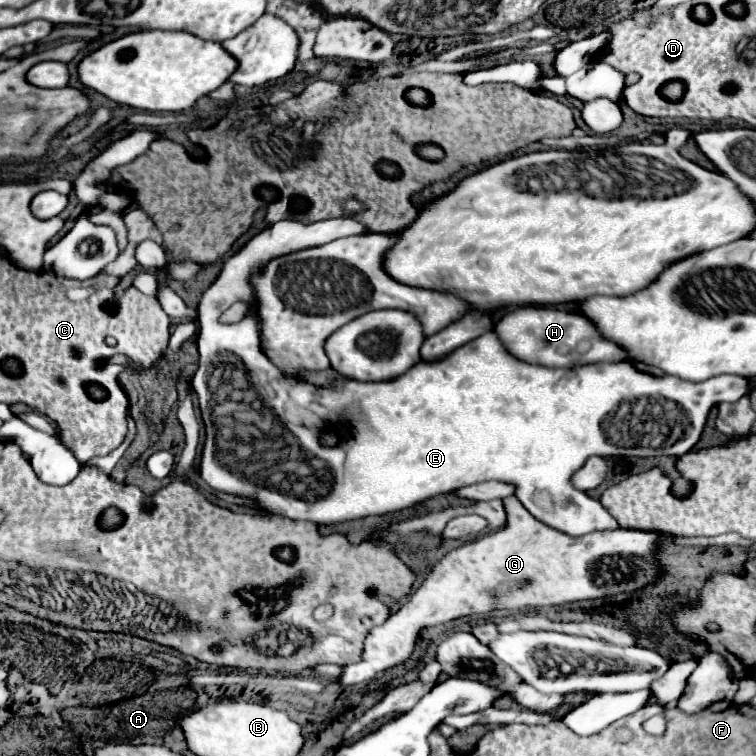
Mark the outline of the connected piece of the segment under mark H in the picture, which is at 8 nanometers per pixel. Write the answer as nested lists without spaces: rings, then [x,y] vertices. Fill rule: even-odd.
[[[516,308],[506,310],[494,324],[494,332],[502,346],[518,360],[538,364],[546,368],[574,368],[594,362],[620,362],[626,354],[612,342],[600,338],[594,326],[580,314],[556,310],[556,308]]]

